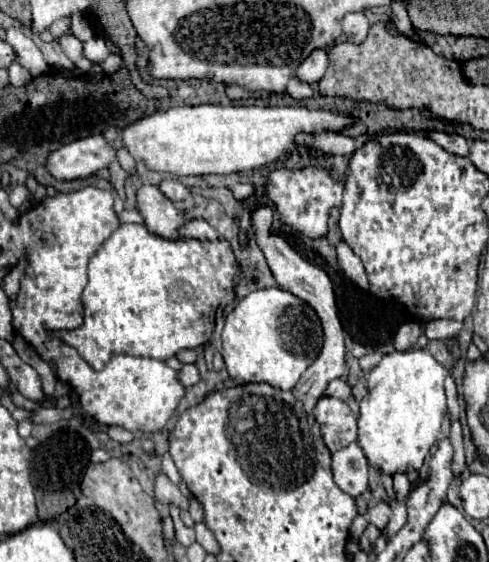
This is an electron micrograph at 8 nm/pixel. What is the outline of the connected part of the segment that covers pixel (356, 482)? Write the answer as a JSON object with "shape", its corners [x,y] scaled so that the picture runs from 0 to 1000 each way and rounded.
{"shape":[[[732,788],[679,806],[679,842],[691,867],[720,884],[753,870],[753,824]]]}

